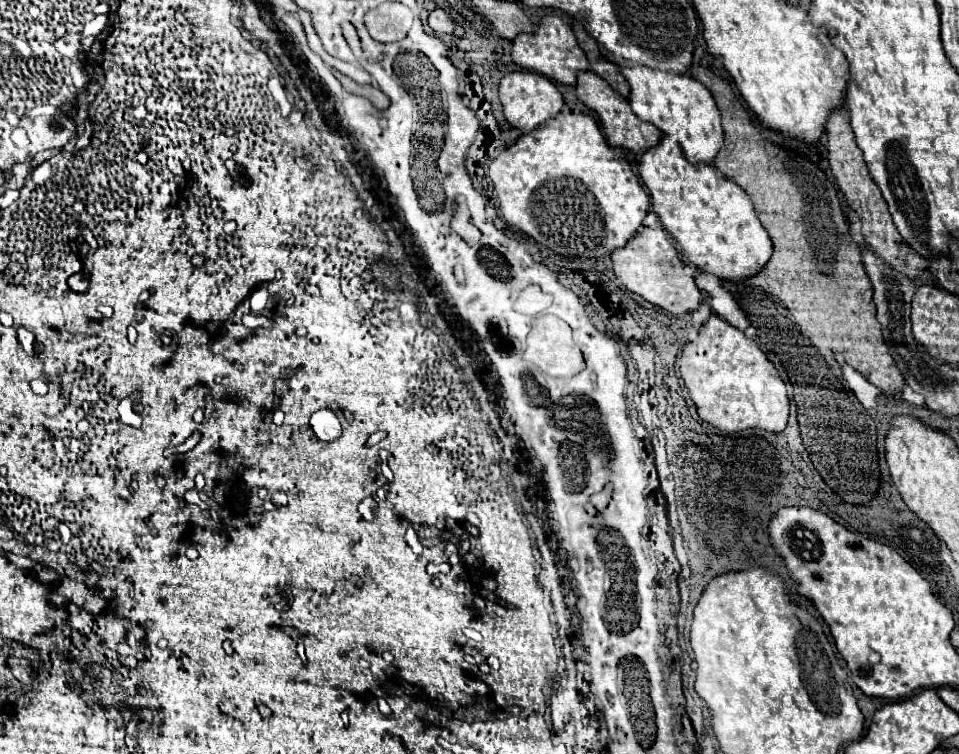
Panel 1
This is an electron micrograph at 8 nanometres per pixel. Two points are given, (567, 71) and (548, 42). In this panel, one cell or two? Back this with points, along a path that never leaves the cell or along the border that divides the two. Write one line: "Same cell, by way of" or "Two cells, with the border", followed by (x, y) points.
Same cell, by way of (545, 60)

